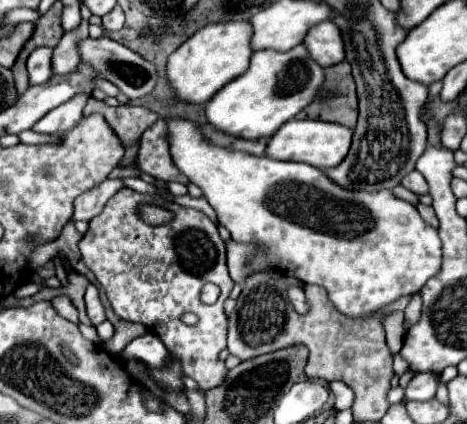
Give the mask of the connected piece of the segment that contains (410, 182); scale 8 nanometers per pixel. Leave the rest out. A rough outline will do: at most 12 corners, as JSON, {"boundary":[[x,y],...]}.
{"boundary":[[417,170],[401,180],[415,194],[427,194],[427,182]]}

